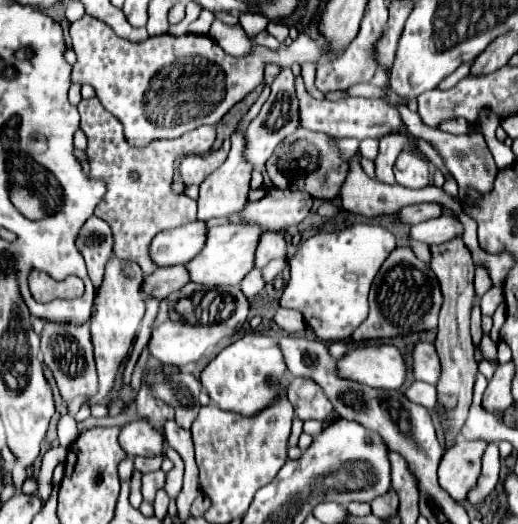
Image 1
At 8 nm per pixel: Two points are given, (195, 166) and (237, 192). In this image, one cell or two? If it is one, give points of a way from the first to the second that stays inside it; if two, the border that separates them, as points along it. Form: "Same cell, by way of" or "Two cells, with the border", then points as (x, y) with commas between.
Two cells, with the border (198, 186), (201, 186), (201, 183), (213, 171), (216, 171), (225, 163), (229, 156), (229, 151), (231, 151), (230, 139)

